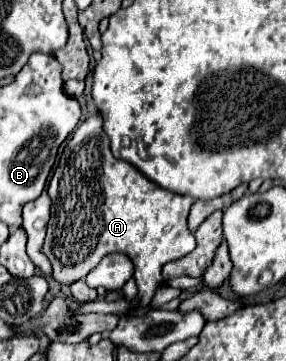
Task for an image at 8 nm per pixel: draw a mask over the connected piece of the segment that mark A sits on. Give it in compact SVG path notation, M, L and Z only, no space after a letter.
M99 113L87 117L71 137L65 141L63 153L59 157L59 165L49 183L51 205L51 221L47 225L47 237L43 243L43 253L53 265L53 277L59 283L73 283L83 279L105 255L109 253L125 253L135 265L135 281L139 287L139 295L133 301L133 313L145 315L149 311L147 301L151 301L151 293L161 285L161 267L169 261L175 261L195 249L195 237L187 227L187 215L193 205L191 197L177 195L165 191L163 187L149 181L141 175L131 163L115 159L109 149L109 139L101 129Z

